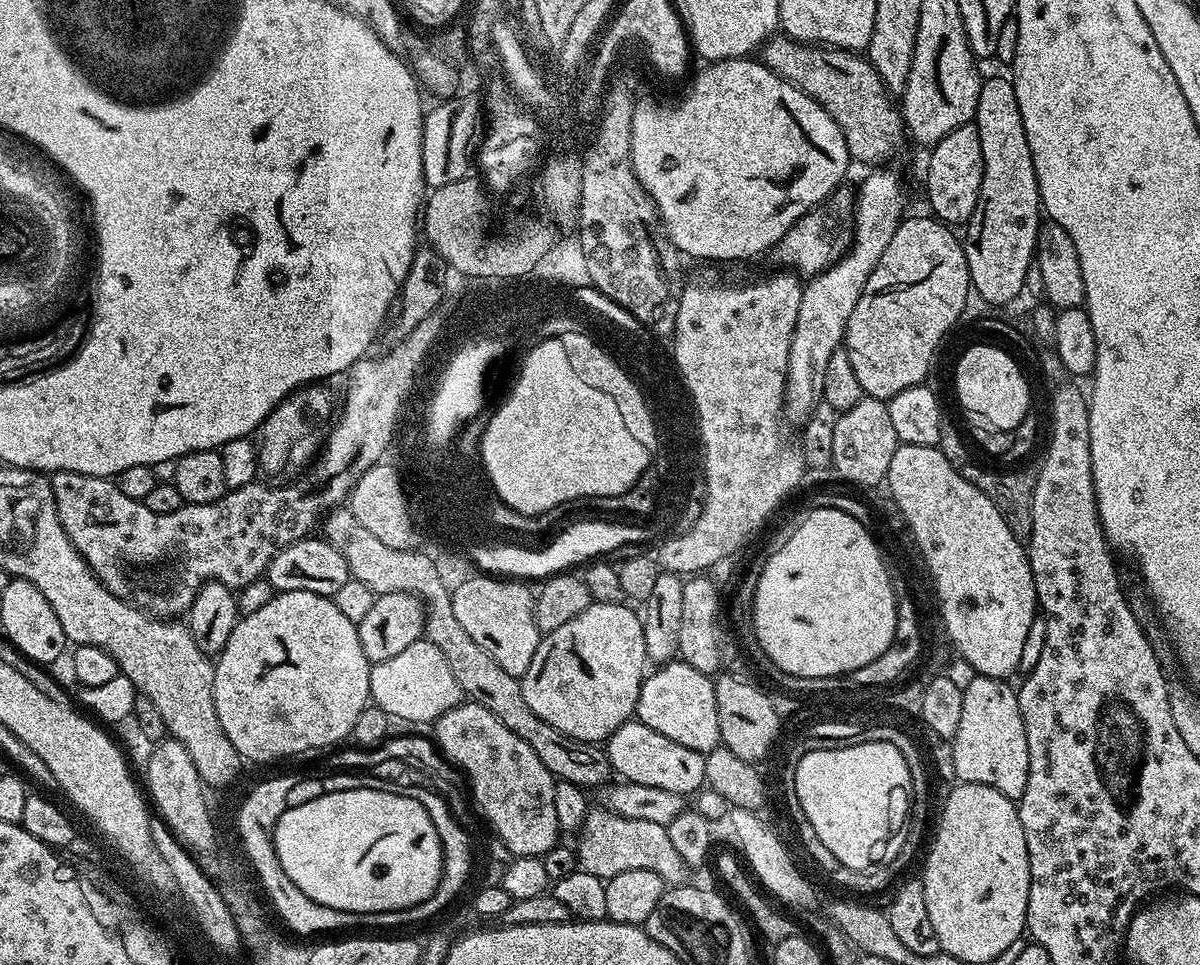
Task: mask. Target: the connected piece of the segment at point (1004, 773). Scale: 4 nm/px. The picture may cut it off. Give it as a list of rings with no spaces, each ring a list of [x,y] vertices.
[[[977,675],[964,688],[962,698],[962,718],[958,721],[958,734],[951,741],[954,754],[954,770],[957,781],[965,784],[981,784],[1006,794],[1013,802],[1019,802],[1026,790],[1028,777],[1028,747],[1026,746],[1026,726],[1022,722],[1022,710],[1016,697],[1017,689],[1011,688],[1004,680]]]

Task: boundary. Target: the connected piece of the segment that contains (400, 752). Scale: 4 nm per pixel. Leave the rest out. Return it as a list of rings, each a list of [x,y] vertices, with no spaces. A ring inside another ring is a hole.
[[[396,736],[384,741],[376,748],[358,748],[355,746],[344,746],[339,750],[341,752],[333,751],[329,758],[329,769],[332,770],[372,770],[375,764],[384,764],[387,760],[401,760],[404,764],[409,764],[412,768],[417,768],[422,775],[423,779],[444,799],[450,806],[450,810],[456,815],[456,819],[464,822],[467,821],[468,804],[470,808],[470,796],[466,791],[466,781],[461,773],[444,759],[444,753],[436,747],[431,739],[428,740],[424,736]]]

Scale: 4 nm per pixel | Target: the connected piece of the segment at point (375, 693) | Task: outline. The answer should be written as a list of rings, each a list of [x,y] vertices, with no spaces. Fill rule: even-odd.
[[[426,638],[406,646],[402,654],[394,654],[386,662],[372,664],[370,690],[375,707],[381,708],[393,721],[409,720],[412,724],[434,722],[462,700],[460,687],[454,682],[450,666],[446,666],[446,658],[442,658],[442,650]]]

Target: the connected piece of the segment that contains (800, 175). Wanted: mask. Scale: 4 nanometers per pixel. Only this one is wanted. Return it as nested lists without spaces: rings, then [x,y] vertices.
[[[741,58],[739,60],[718,60],[704,66],[696,76],[696,81],[688,88],[688,93],[677,104],[646,104],[640,102],[635,107],[632,118],[632,165],[634,174],[640,179],[640,184],[656,203],[656,211],[662,221],[662,228],[668,231],[666,240],[675,251],[685,257],[693,256],[696,260],[748,260],[751,256],[760,256],[764,251],[775,249],[776,243],[782,239],[788,230],[795,226],[803,216],[816,208],[836,188],[845,183],[844,175],[848,172],[850,157],[846,138],[826,114],[824,107],[810,94],[798,90],[790,82],[778,78],[769,68],[756,58]]]

